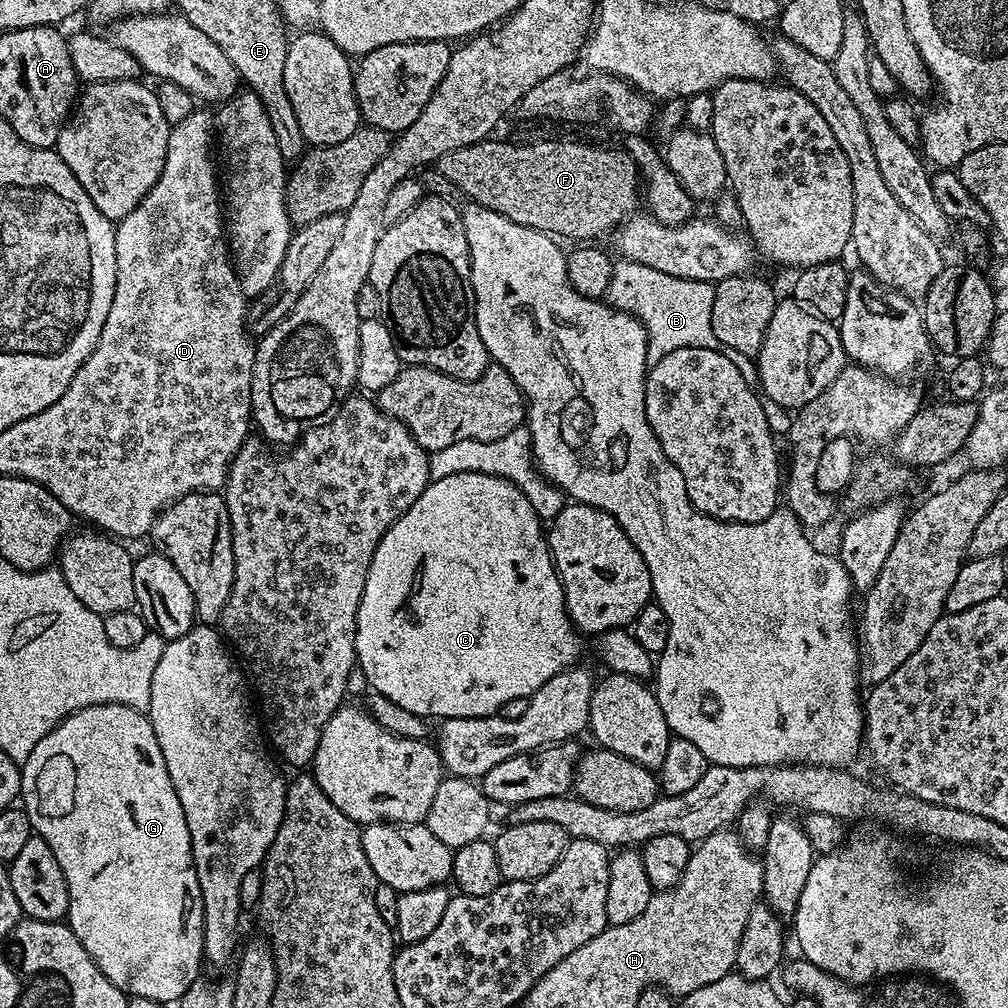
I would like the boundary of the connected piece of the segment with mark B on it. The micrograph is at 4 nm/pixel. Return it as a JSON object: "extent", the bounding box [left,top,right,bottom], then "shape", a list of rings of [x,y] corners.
{"extent":[606,260,720,364],"shape":[[[620,260],[612,265],[612,277],[606,297],[612,307],[637,316],[648,335],[648,362],[657,364],[666,354],[683,348],[720,348],[714,338],[712,311],[714,310],[715,287],[701,280],[674,278],[642,266],[642,262]]]}

